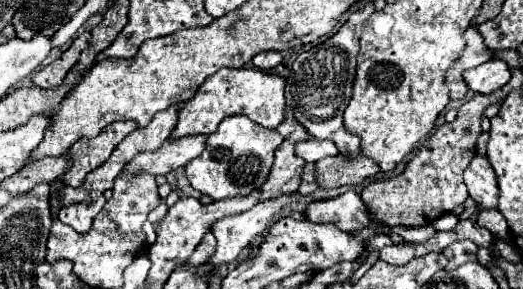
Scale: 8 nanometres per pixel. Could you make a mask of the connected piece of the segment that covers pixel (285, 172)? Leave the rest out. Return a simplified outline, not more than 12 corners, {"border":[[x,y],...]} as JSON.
{"border":[[294,123],[276,151],[260,201],[296,193],[306,163],[294,157],[294,141],[308,135]]}

